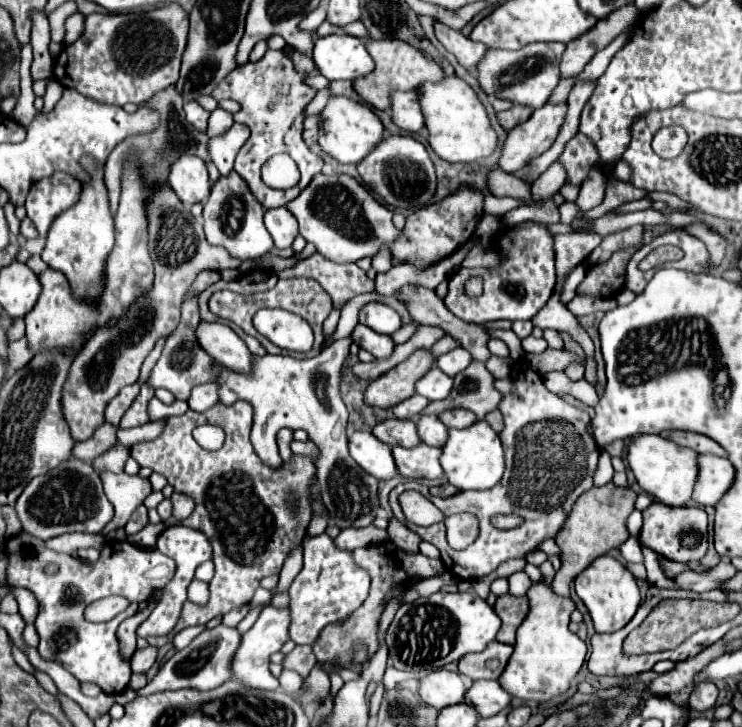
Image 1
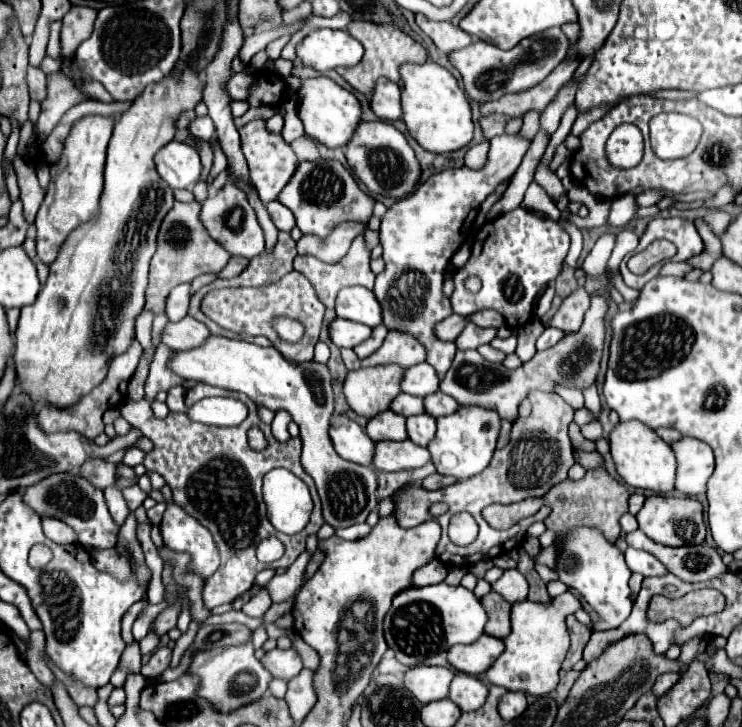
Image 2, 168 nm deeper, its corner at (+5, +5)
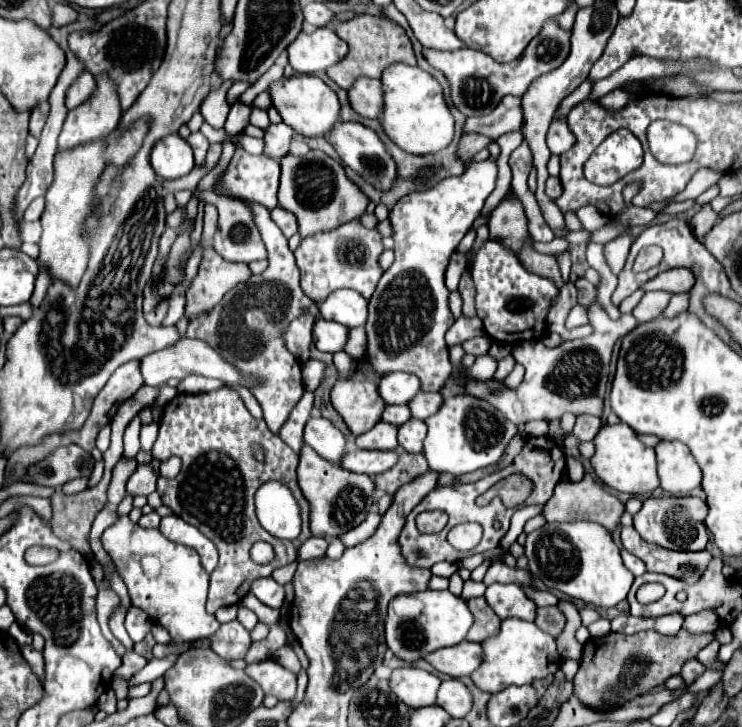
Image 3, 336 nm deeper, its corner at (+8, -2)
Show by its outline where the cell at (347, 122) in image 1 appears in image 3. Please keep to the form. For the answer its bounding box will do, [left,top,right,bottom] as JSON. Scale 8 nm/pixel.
[270,75,340,137]

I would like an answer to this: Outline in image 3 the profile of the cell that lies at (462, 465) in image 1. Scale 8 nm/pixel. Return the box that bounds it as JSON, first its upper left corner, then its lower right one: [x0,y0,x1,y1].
[424,395,518,475]

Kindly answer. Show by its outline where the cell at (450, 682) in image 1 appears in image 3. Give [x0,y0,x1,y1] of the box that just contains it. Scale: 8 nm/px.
[390,667,440,709]

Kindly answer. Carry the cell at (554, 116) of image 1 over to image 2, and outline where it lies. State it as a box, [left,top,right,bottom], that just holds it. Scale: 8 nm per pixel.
[373,136,529,378]

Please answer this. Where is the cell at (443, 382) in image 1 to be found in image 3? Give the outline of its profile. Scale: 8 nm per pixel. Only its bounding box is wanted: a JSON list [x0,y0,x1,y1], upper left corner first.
[378,373,420,405]

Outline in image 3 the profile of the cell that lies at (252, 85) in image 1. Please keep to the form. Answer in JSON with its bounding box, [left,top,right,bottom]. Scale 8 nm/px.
[222,145,280,209]

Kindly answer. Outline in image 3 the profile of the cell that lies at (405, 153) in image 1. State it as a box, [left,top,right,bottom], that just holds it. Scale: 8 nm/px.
[330,121,398,193]

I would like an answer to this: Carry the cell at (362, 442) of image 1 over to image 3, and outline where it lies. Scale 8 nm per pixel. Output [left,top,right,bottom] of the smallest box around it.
[304,417,346,463]

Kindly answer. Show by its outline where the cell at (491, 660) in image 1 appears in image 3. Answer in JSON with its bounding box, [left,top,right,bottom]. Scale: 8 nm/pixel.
[426,641,484,677]

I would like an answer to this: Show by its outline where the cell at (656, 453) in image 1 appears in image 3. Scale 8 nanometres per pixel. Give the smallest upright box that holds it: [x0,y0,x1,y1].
[592,423,660,495]

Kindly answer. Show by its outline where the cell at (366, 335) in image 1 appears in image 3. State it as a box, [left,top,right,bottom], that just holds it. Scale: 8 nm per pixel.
[312,319,350,353]

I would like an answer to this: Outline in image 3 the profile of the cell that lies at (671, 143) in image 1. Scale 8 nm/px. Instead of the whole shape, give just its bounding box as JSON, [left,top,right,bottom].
[648,121,696,163]

